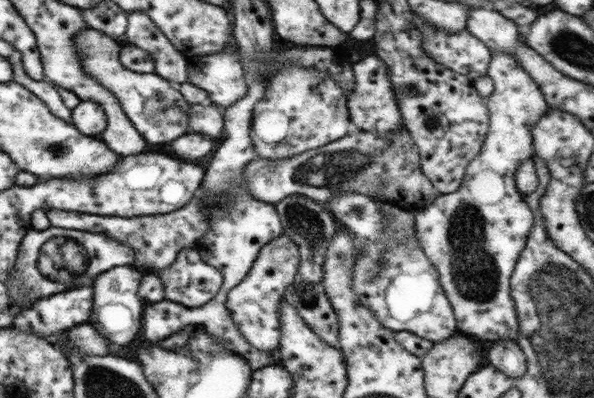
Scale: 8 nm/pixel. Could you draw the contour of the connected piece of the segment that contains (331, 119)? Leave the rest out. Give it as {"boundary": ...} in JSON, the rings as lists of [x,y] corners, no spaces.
{"boundary":[[[284,63],[276,71],[276,75],[269,78],[264,98],[254,106],[250,137],[256,147],[256,158],[282,159],[282,157],[290,157],[290,155],[322,147],[346,136],[350,122],[347,96],[336,79],[328,77],[326,73],[314,67],[304,67],[300,63],[290,63],[290,65]]]}

